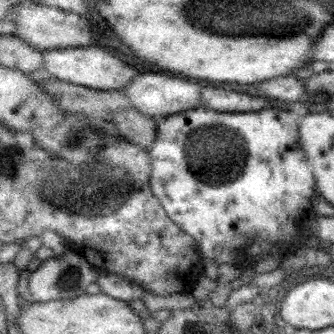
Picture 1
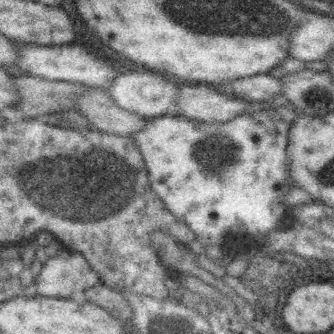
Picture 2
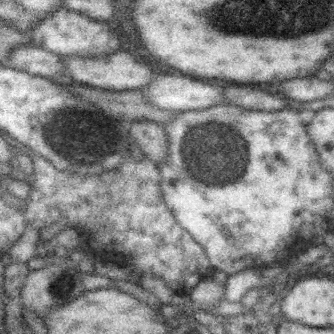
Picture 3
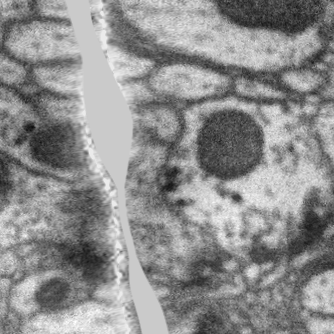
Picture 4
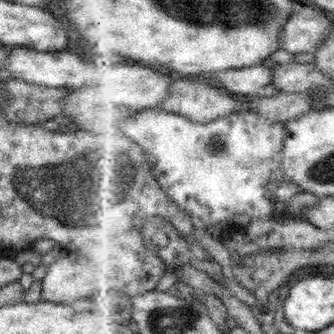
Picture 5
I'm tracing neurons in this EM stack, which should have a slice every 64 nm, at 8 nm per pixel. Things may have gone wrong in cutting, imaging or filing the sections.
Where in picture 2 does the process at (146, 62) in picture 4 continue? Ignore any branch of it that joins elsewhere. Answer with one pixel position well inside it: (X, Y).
(72, 64)

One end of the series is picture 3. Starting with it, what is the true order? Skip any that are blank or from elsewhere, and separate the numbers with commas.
3, 4, 1, 2, 5

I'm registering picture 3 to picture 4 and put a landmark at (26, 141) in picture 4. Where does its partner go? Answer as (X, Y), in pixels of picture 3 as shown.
(48, 128)

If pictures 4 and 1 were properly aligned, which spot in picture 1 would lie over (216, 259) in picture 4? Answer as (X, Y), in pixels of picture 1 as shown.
(202, 270)

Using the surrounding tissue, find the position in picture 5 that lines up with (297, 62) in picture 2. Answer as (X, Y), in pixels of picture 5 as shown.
(296, 55)

